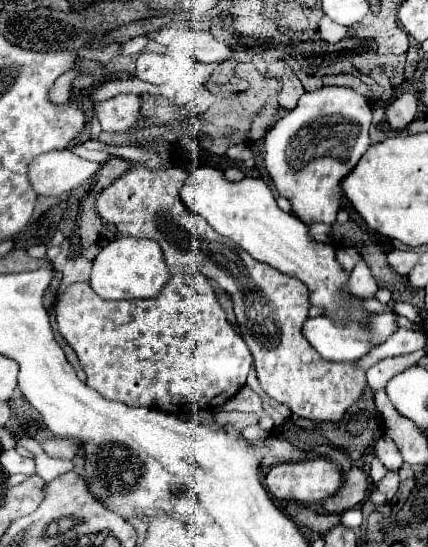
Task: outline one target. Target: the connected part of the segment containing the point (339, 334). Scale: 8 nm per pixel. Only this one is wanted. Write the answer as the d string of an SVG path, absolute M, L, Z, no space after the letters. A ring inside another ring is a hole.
M324 316L308 318L302 336L310 346L330 362L356 362L370 352L370 342L362 326L338 326Z

